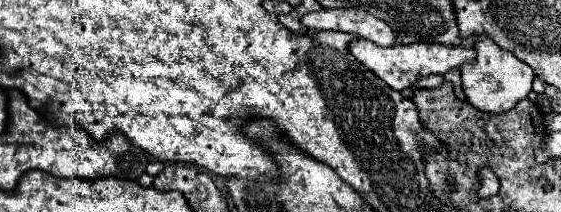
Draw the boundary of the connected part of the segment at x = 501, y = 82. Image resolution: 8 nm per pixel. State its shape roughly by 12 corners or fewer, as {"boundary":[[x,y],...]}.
{"boundary":[[490,37],[462,65],[462,89],[480,111],[510,111],[534,71]]}

